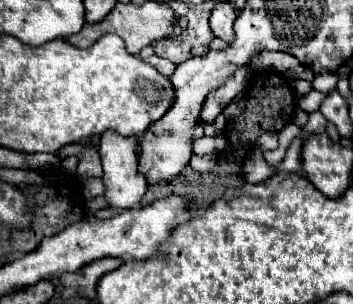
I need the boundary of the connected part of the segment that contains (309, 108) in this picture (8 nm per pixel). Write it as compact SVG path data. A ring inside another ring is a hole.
M311 88L311 92L309 94L305 94L303 98L299 98L299 108L303 108L305 112L313 112L313 110L317 110L319 106L321 106L321 102L327 98L327 92L319 92L319 90L315 90L315 88Z

